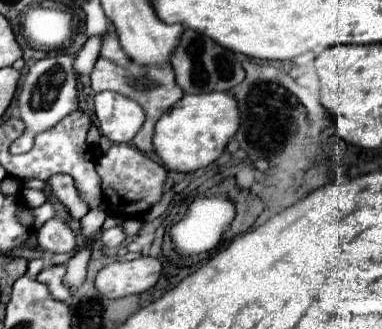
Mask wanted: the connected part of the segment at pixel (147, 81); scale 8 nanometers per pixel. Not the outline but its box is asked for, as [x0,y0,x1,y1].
[90,33,184,153]

